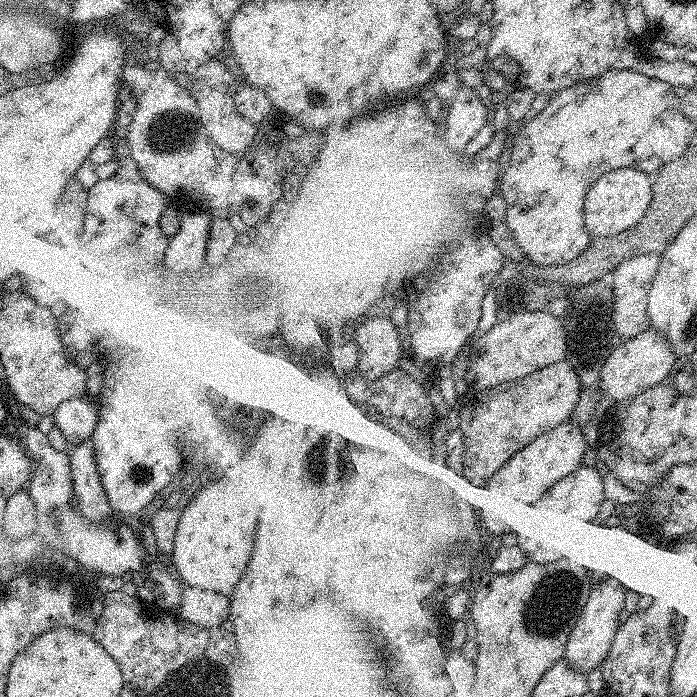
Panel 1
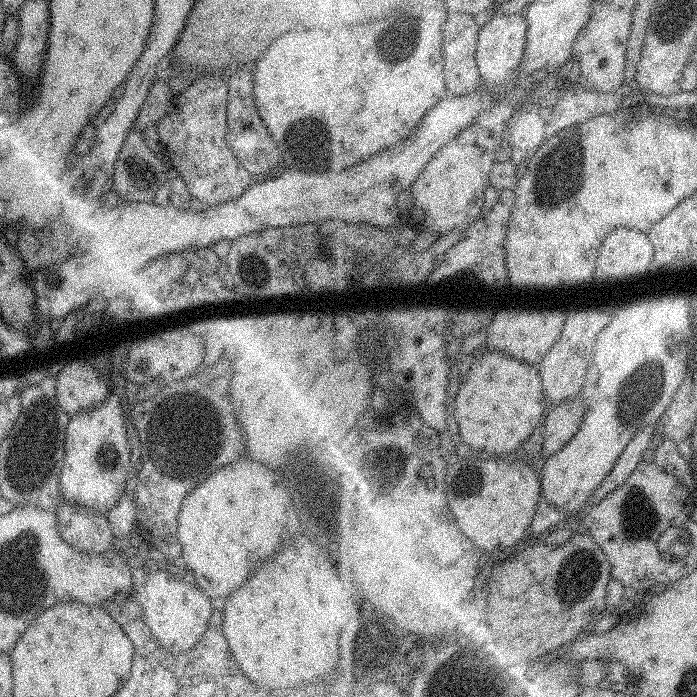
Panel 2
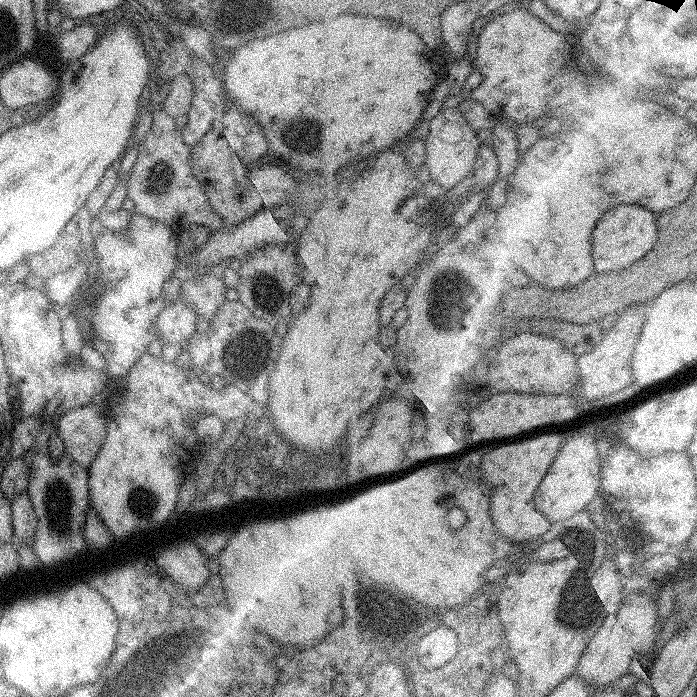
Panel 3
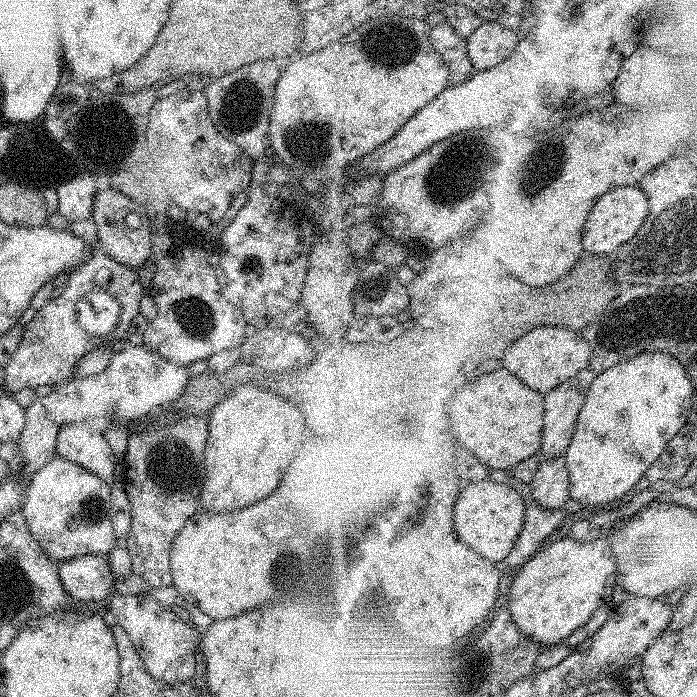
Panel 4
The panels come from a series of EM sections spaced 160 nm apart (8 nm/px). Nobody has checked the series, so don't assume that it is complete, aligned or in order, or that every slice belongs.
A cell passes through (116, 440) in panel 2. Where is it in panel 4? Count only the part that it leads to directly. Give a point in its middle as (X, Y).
(68, 512)

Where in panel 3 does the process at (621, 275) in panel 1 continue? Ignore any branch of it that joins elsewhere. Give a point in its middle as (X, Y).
(609, 369)

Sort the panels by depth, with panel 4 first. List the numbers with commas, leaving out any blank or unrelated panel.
4, 2, 3, 1

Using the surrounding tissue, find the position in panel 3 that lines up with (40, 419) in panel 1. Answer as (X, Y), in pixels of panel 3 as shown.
(45, 429)

